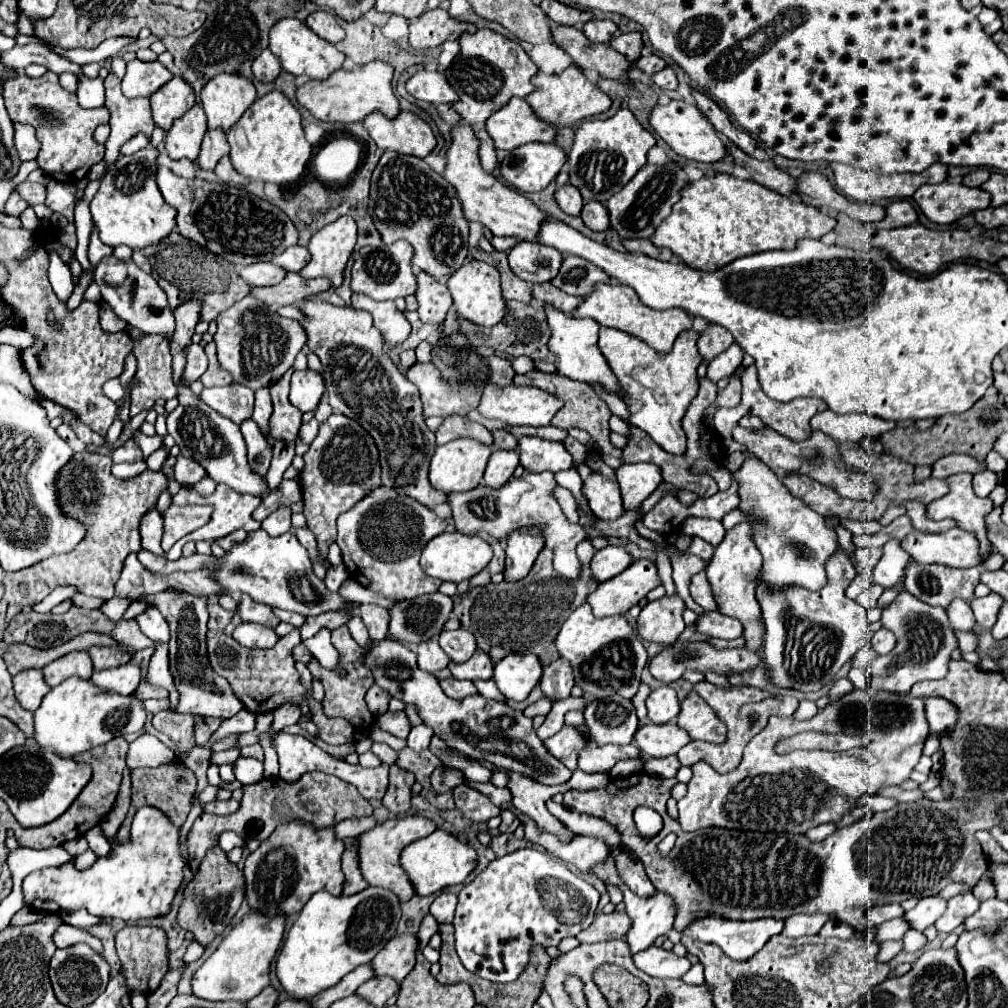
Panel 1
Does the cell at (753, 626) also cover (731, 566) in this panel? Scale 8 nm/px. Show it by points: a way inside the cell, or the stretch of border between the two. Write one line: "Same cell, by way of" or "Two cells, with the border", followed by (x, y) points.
Same cell, by way of (737, 595)

